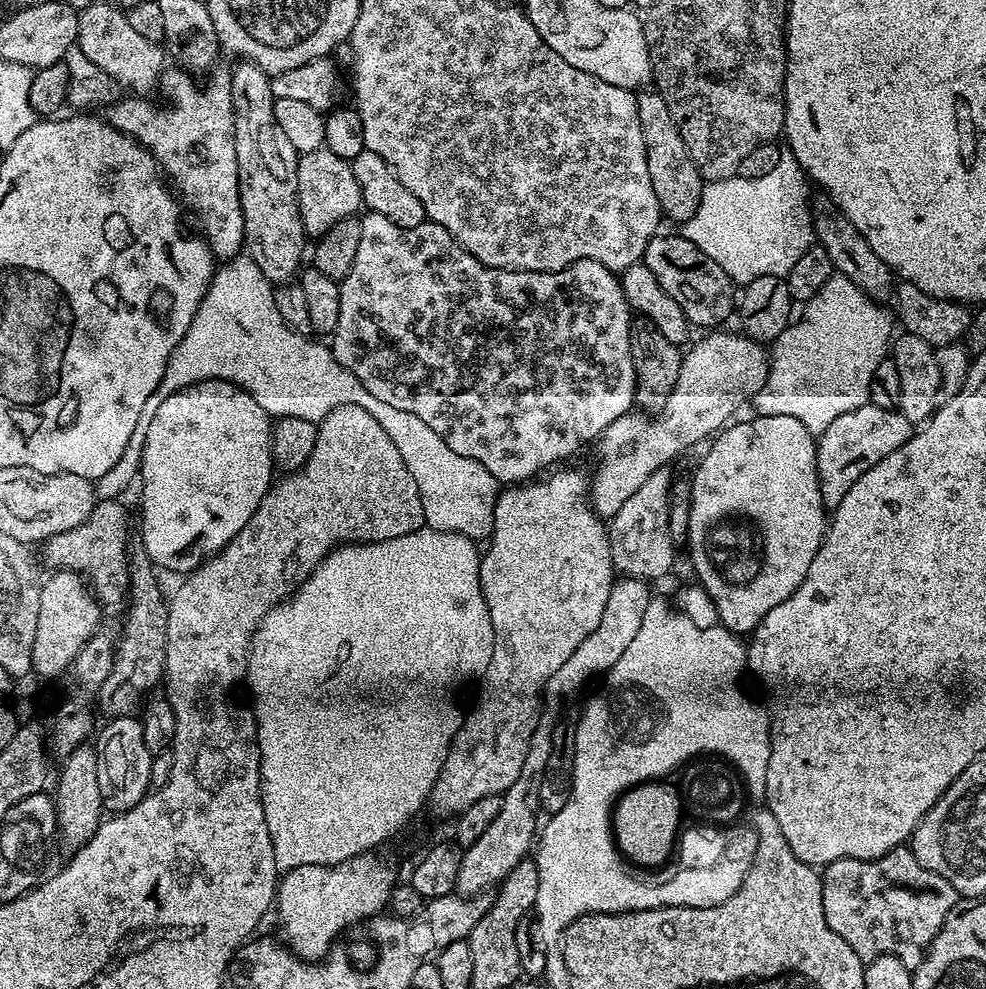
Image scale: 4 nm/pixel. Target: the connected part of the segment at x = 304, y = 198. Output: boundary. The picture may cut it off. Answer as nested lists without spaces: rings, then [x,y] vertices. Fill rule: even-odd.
[[[327,150],[305,152],[297,159],[296,193],[304,231],[312,238],[323,236],[330,226],[342,222],[347,216],[356,216],[362,208],[360,187],[352,173],[351,163]]]

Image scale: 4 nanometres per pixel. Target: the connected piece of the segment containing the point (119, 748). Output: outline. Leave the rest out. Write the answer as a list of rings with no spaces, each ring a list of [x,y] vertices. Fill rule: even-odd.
[[[135,715],[111,718],[94,738],[98,762],[98,786],[105,811],[125,812],[141,803],[152,786],[153,753],[146,750],[143,721]]]

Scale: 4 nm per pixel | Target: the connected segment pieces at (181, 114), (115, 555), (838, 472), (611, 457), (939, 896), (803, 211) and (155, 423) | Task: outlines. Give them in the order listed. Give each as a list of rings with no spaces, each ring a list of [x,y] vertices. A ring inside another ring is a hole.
[[[165,67],[158,81],[159,87],[164,87],[172,103],[169,108],[159,108],[151,104],[148,98],[132,94],[129,100],[117,99],[107,109],[106,119],[155,158],[174,188],[176,183],[175,191],[183,207],[192,211],[200,227],[199,235],[212,251],[213,257],[217,261],[227,262],[241,255],[244,248],[232,86],[229,77],[224,75],[214,77],[205,88],[199,88],[184,73],[187,71],[183,67],[175,67]]]
[[[116,498],[101,499],[82,526],[54,534],[42,544],[44,560],[49,564],[49,569],[83,574],[101,605],[116,604],[119,600],[121,603],[129,591],[128,512],[120,503]]]
[[[870,402],[850,410],[850,414],[834,418],[816,440],[816,473],[825,509],[835,510],[842,498],[846,498],[846,490],[850,490],[870,466],[878,466],[886,454],[894,454],[898,446],[912,437],[913,431],[914,425],[899,410],[874,406]]]
[[[716,330],[705,335],[708,336],[705,340],[698,341],[689,352],[686,352],[680,362],[678,382],[655,415],[641,414],[633,410],[627,416],[610,422],[610,426],[606,426],[604,433],[598,437],[600,461],[597,462],[596,473],[592,476],[592,488],[590,484],[590,505],[597,516],[611,518],[618,514],[618,510],[622,510],[622,504],[634,494],[634,490],[638,490],[638,486],[642,486],[642,482],[646,482],[646,478],[657,475],[663,469],[660,468],[663,464],[670,463],[675,456],[682,455],[699,440],[707,441],[719,433],[733,419],[731,416],[735,414],[736,407],[744,399],[745,403],[755,396],[756,391],[766,382],[770,356],[765,345],[750,340],[743,334],[736,337],[720,331],[724,330]]]
[[[908,846],[898,847],[877,860],[835,860],[823,869],[822,879],[822,906],[830,928],[865,962],[879,956],[897,956],[909,970],[914,970],[924,961],[932,939],[940,932],[950,910],[958,904],[954,886],[950,886],[946,878],[926,870]]]
[[[790,154],[781,155],[778,166],[770,170],[770,174],[762,178],[742,178],[741,176],[731,176],[729,180],[714,180],[705,183],[698,210],[689,220],[683,221],[682,234],[706,258],[714,258],[718,266],[728,275],[729,281],[738,282],[737,285],[749,284],[754,278],[763,276],[787,277],[790,266],[806,254],[808,248],[814,244],[814,212],[810,207],[810,196],[804,189],[806,177],[800,170],[800,165]]]
[[[203,380],[190,385],[189,388],[178,390],[174,394],[170,394],[166,398],[166,402],[162,402],[162,406],[158,406],[158,410],[154,410],[152,416],[147,417],[146,427],[143,429],[143,432],[145,431],[144,441],[142,441],[144,453],[138,477],[138,484],[141,484],[140,496],[144,499],[140,504],[140,536],[142,538],[140,540],[146,554],[157,569],[165,568],[168,572],[180,572],[179,574],[193,572],[208,557],[224,548],[230,542],[230,538],[234,538],[234,534],[238,534],[238,530],[242,530],[242,526],[246,526],[246,522],[250,522],[254,510],[258,510],[262,498],[274,483],[274,475],[272,476],[274,465],[271,454],[272,428],[273,421],[268,412],[262,410],[262,406],[258,406],[258,402],[254,402],[254,398],[249,392],[242,390],[236,384],[231,384],[229,380]]]

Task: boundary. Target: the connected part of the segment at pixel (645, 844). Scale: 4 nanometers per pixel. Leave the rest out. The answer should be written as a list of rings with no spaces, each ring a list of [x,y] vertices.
[[[654,778],[648,782],[629,782],[626,794],[618,810],[618,836],[620,846],[626,849],[622,854],[622,866],[629,870],[648,870],[651,866],[668,864],[668,854],[681,854],[678,846],[678,826],[682,826],[682,816],[678,816],[678,798],[670,791],[670,778]]]

